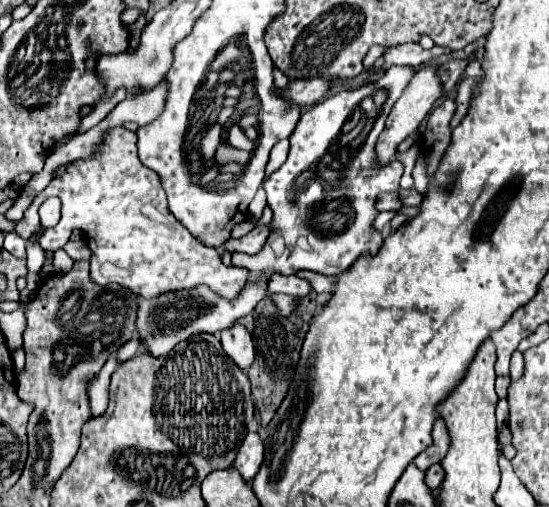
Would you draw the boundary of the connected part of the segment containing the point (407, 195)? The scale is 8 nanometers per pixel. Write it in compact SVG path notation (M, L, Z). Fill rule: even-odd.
M402 190L400 192L400 200L402 200L402 206L418 206L420 204L420 200L422 200L422 194L418 192L418 190Z

